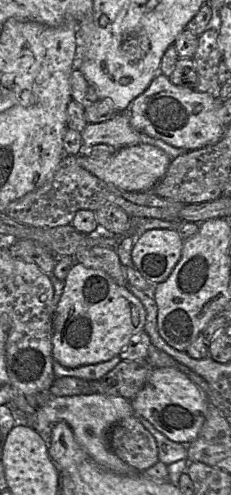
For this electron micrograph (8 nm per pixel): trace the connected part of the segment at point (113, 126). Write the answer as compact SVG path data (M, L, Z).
M128 111L121 112L114 118L101 123L87 123L81 132L81 137L83 145L80 154L85 155L89 155L91 147L96 144L108 144L116 150L138 144L149 144L162 149L171 159L188 152L133 129Z

